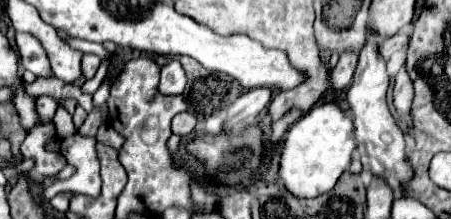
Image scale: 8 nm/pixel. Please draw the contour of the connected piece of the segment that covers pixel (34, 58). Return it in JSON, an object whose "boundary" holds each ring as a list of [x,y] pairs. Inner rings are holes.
{"boundary":[[[17,33],[17,49],[19,49],[19,57],[25,69],[29,69],[31,73],[35,73],[37,77],[51,77],[51,67],[49,67],[49,59],[47,53],[41,45],[41,41],[37,37],[33,37],[31,33]]]}

